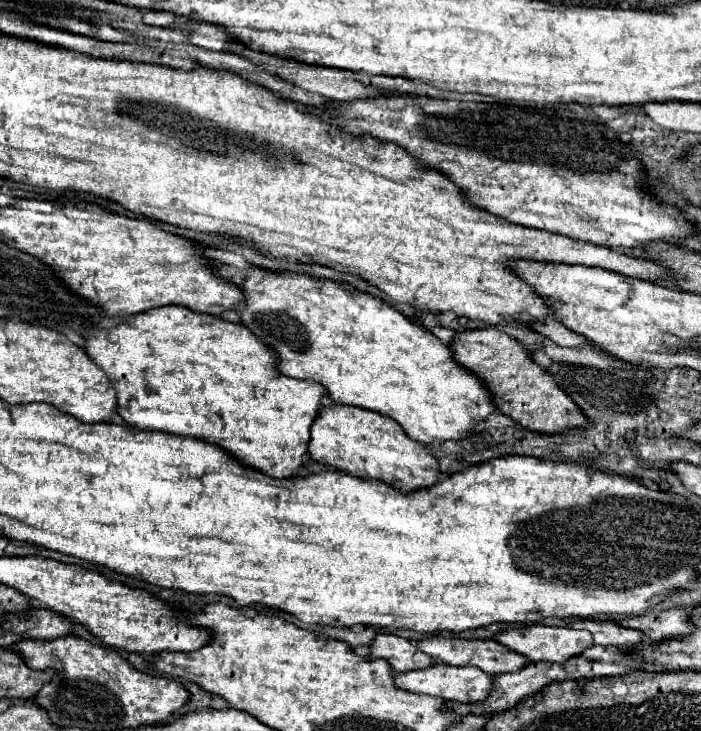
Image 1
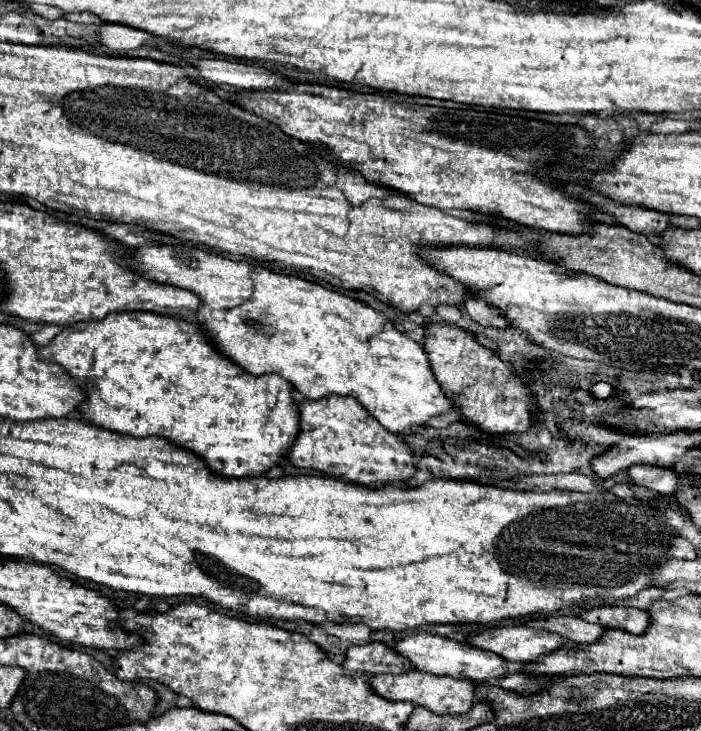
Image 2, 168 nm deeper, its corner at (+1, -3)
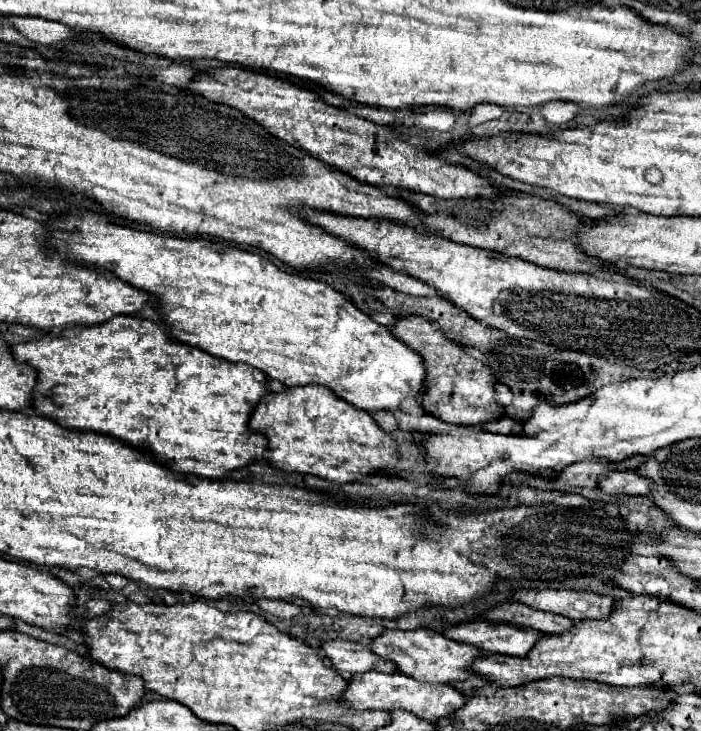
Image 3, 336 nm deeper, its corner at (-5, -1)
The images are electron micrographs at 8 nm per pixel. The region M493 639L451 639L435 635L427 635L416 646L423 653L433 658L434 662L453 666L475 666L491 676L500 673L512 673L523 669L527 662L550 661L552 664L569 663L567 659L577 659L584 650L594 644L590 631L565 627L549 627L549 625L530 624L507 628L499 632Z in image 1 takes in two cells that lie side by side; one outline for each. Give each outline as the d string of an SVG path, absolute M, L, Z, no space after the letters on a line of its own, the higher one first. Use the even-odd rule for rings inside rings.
M530 624L507 628L495 635L498 643L505 645L510 651L520 653L520 656L527 657L528 662L550 661L552 664L569 663L567 659L577 659L584 650L594 644L590 631L577 630L565 627L549 627L549 625Z
M427 635L426 638L416 644L420 651L427 653L433 658L434 662L453 666L475 666L491 676L497 676L500 673L512 673L523 669L528 660L525 656L520 656L516 651L510 651L505 645L498 643L493 639L451 639L435 635Z

